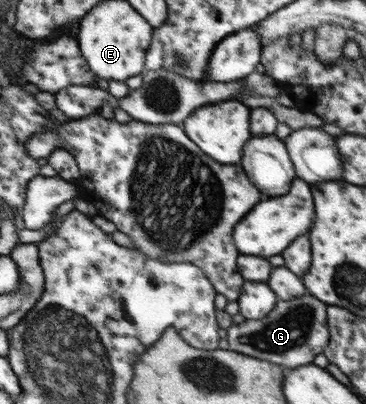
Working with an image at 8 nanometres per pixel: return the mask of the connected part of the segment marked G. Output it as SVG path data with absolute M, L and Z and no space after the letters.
M310 293L289 301L278 301L276 308L267 317L245 319L239 325L227 329L229 348L242 354L264 358L288 368L300 368L312 364L314 358L324 352L331 342L331 329L327 315L329 304Z

